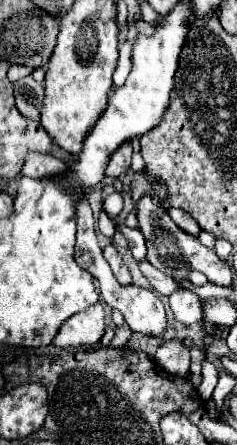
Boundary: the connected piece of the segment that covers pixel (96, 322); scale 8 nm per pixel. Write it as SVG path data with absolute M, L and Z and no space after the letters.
M94 304L84 312L72 316L68 324L58 332L52 342L56 348L80 348L80 346L96 346L104 336L104 308L102 304Z

